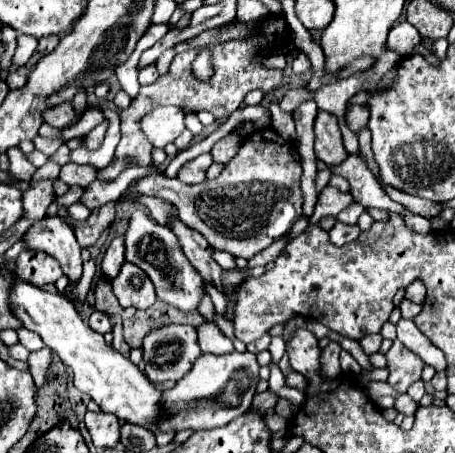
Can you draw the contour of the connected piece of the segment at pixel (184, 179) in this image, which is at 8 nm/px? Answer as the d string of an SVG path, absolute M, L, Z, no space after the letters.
M203 153L191 161L187 161L179 173L177 173L177 179L181 179L181 183L187 183L187 185L197 185L201 181L205 181L205 173L211 165L211 153Z

